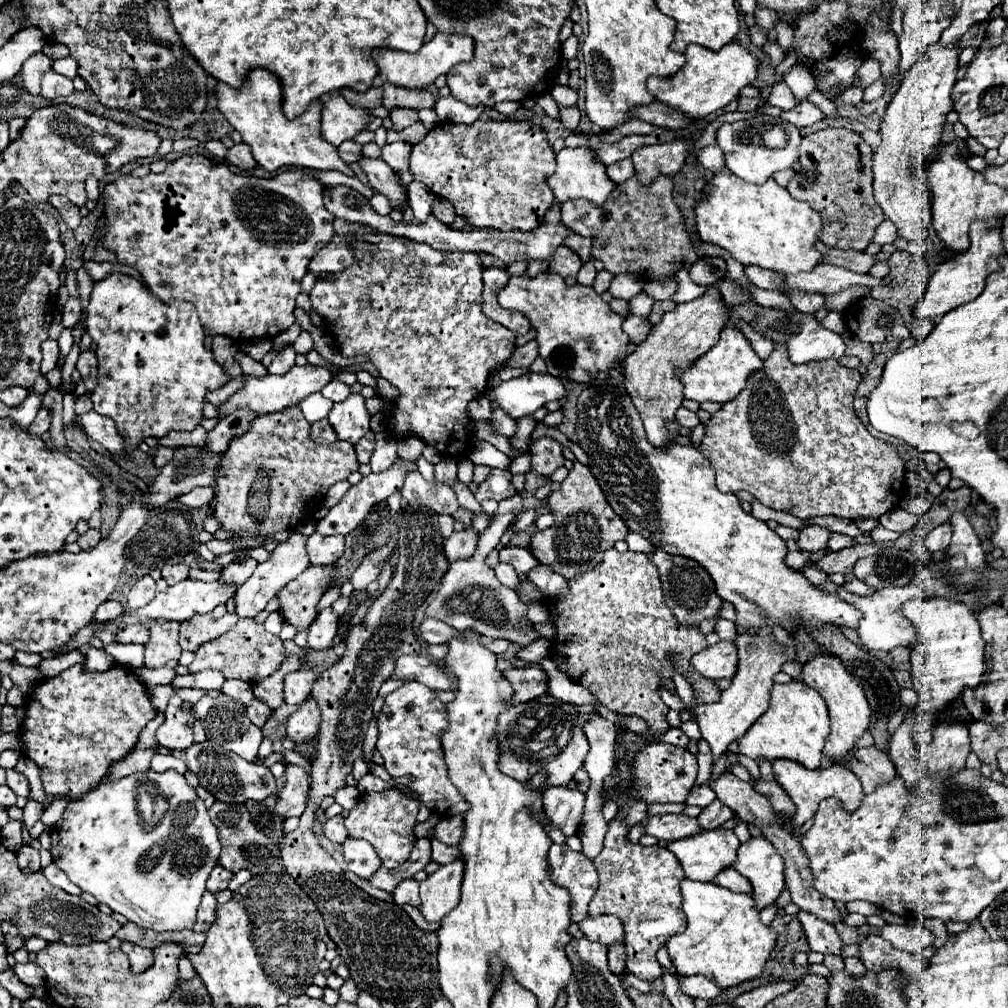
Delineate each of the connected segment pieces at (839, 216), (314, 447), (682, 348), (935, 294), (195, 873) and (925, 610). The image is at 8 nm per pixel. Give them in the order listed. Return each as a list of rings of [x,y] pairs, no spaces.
[[[824,129],[812,133],[800,143],[800,165],[804,167],[804,183],[800,175],[794,175],[788,183],[788,193],[800,201],[816,203],[824,211],[822,219],[828,219],[828,231],[832,231],[832,247],[864,251],[874,237],[876,227],[886,219],[876,207],[872,195],[872,155],[870,145],[854,131],[848,129]]]
[[[288,407],[288,409],[280,411],[280,413],[258,417],[258,419],[254,421],[254,425],[250,427],[248,433],[244,433],[240,439],[234,439],[234,441],[230,443],[228,451],[222,455],[222,461],[224,461],[224,477],[216,479],[216,491],[218,491],[218,495],[216,495],[214,517],[224,525],[224,531],[232,531],[232,533],[234,533],[234,531],[242,531],[242,529],[252,529],[252,531],[258,533],[260,539],[264,539],[266,535],[274,535],[274,533],[278,533],[278,531],[292,531],[294,527],[300,527],[300,525],[304,525],[306,521],[310,521],[310,517],[314,515],[314,511],[322,505],[324,495],[328,493],[328,489],[330,489],[334,483],[338,483],[338,481],[346,481],[348,475],[354,473],[354,471],[358,471],[358,467],[360,467],[352,443],[348,443],[348,441],[344,440],[337,440],[331,445],[314,443],[314,441],[310,439],[310,423],[304,419],[304,415],[302,415],[302,411],[300,411],[298,407]]]
[[[710,287],[702,297],[688,303],[678,303],[672,311],[668,311],[662,321],[652,327],[646,341],[642,341],[638,349],[624,359],[624,387],[644,421],[648,443],[656,449],[668,447],[670,433],[666,423],[674,419],[674,413],[684,399],[676,367],[690,367],[696,359],[700,359],[712,343],[716,343],[728,319],[730,309],[724,305],[718,287]]]
[[[980,221],[972,223],[972,227],[970,227],[970,249],[960,253],[960,255],[954,255],[948,263],[942,263],[936,267],[936,271],[930,275],[928,291],[926,291],[924,299],[916,305],[914,315],[918,319],[930,319],[930,321],[938,323],[942,319],[942,315],[946,315],[948,311],[952,311],[958,305],[964,305],[968,301],[974,301],[984,291],[986,277],[1000,269],[998,257],[1002,253],[1004,253],[1004,245],[1002,245],[1002,237],[1000,237],[1000,227],[988,229]]]
[[[172,769],[166,773],[134,773],[120,781],[102,783],[96,791],[84,795],[80,803],[68,803],[60,823],[50,829],[50,835],[54,863],[74,885],[140,929],[152,931],[192,929],[200,899],[206,893],[206,879],[220,855],[216,827],[210,821],[204,801],[186,783],[184,775]]]
[[[946,599],[910,601],[904,603],[902,615],[910,619],[918,637],[910,657],[910,674],[918,693],[914,743],[922,749],[932,743],[932,729],[938,721],[938,713],[944,711],[966,687],[976,689],[982,683],[986,671],[984,639],[974,613],[964,603]]]

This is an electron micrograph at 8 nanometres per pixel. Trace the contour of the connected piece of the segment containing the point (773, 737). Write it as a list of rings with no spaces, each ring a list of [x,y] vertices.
[[[790,681],[770,689],[770,707],[768,711],[738,739],[738,753],[754,761],[766,759],[790,759],[806,769],[818,769],[822,763],[822,747],[830,731],[828,709],[818,691],[804,685],[802,681]]]

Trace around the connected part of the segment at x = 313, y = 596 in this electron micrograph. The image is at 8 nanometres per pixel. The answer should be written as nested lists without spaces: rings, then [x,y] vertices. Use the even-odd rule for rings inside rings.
[[[308,567],[278,595],[284,621],[298,631],[308,629],[318,615],[318,601],[332,587],[334,567]]]

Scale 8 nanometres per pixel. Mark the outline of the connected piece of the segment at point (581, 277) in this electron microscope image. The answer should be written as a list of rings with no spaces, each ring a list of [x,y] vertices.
[[[590,259],[588,263],[584,263],[584,265],[582,265],[582,269],[580,269],[580,273],[578,273],[578,283],[580,283],[580,285],[584,285],[584,287],[592,287],[594,277],[596,277],[594,259]]]

